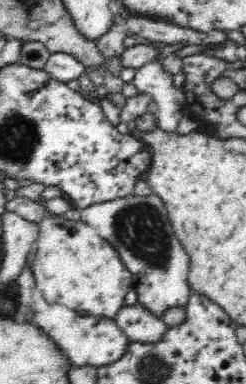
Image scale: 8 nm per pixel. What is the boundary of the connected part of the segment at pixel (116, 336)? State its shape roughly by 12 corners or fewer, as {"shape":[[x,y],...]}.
{"shape":[[31,267],[19,301],[75,366],[118,360],[130,338],[115,318],[49,303]]}

